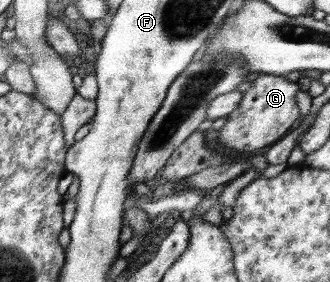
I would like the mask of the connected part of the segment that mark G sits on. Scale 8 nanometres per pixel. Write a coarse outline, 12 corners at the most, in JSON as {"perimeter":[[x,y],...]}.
{"perimeter":[[260,74],[218,130],[232,157],[301,118],[298,82]]}

